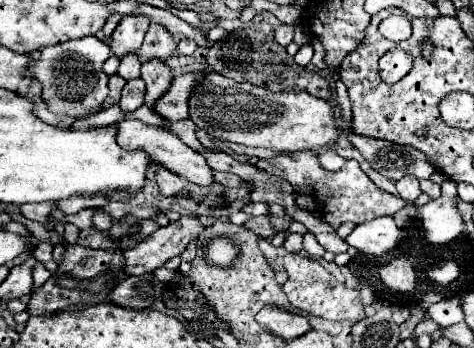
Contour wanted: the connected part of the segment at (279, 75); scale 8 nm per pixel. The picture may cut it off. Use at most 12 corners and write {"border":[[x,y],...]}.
{"border":[[242,23],[208,49],[224,77],[270,91],[332,95],[274,41],[270,23]]}

